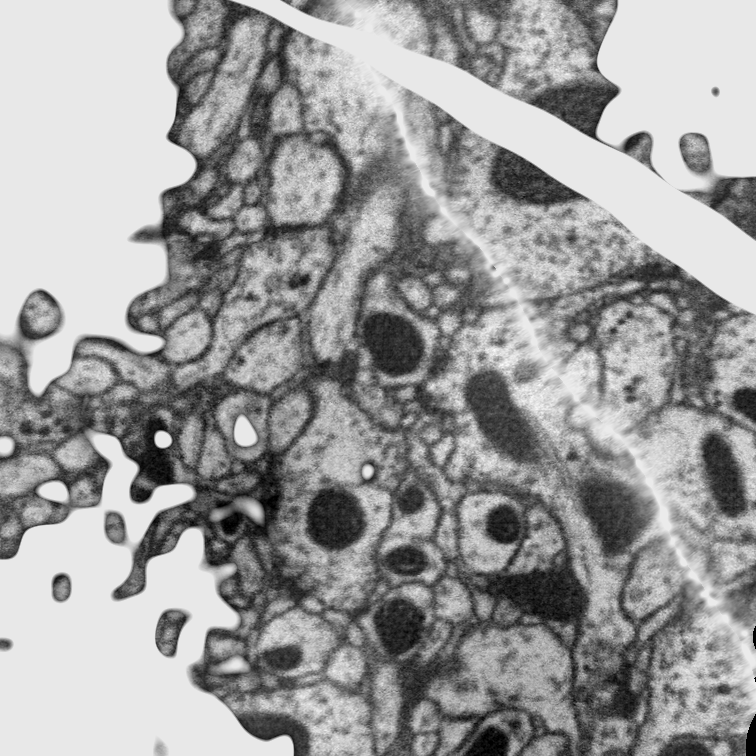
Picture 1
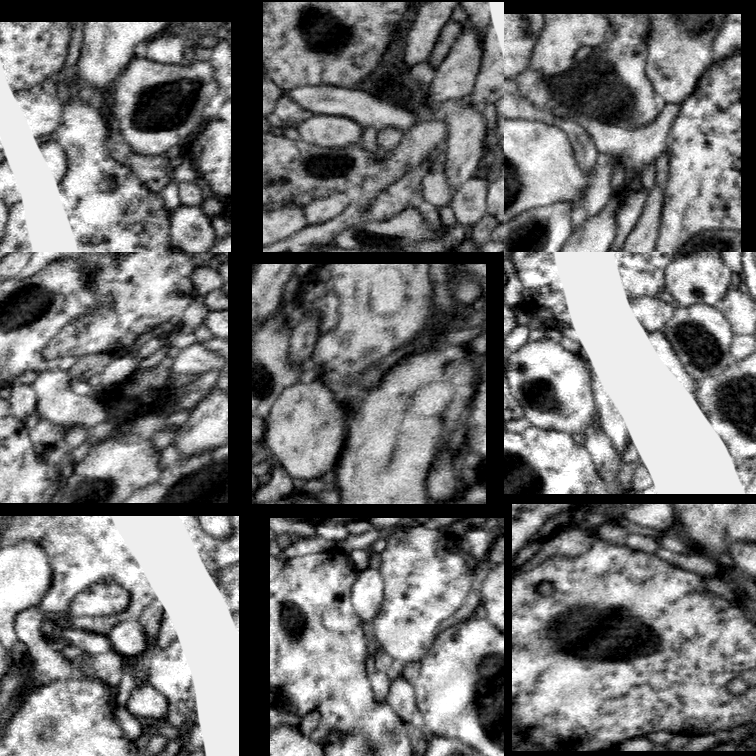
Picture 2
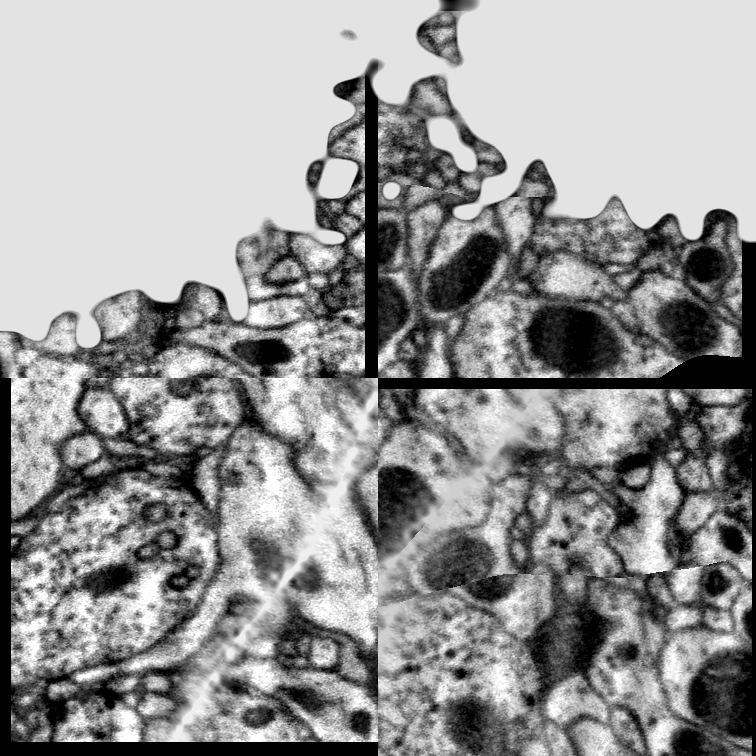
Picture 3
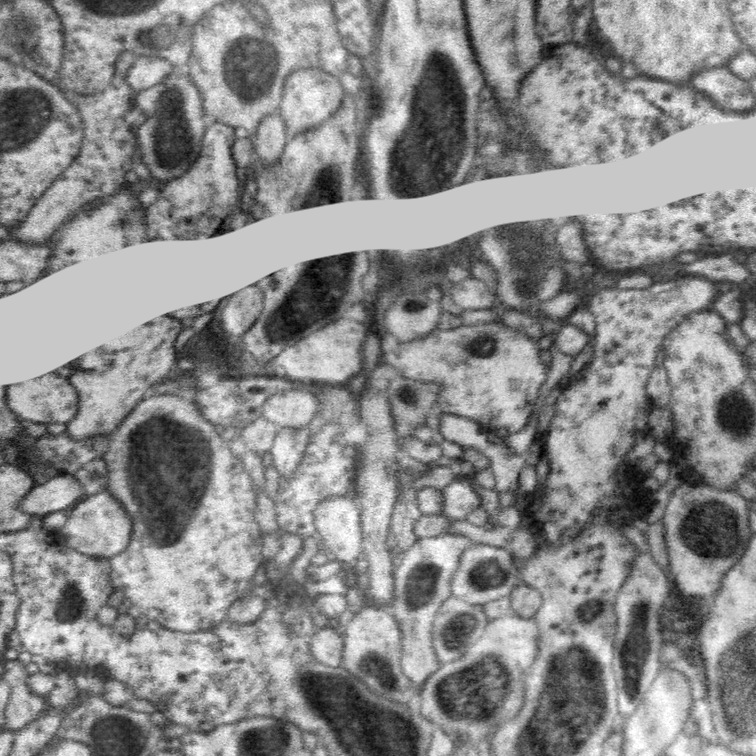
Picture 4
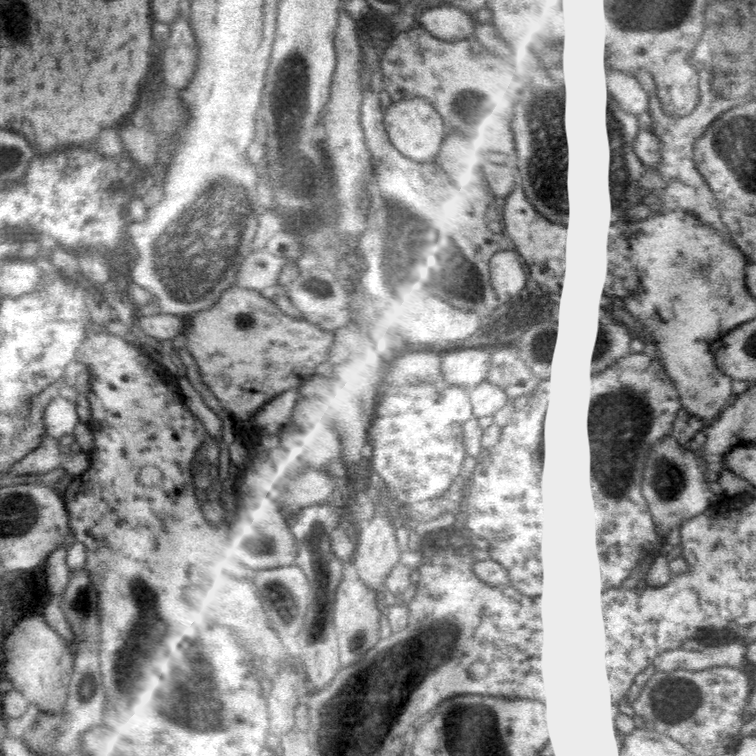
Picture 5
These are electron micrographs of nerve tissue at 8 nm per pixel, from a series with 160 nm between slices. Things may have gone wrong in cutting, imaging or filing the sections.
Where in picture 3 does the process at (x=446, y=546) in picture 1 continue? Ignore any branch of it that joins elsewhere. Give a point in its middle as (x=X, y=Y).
(x=698, y=507)

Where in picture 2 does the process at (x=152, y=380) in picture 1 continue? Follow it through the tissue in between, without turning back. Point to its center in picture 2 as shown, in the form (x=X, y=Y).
(x=351, y=103)

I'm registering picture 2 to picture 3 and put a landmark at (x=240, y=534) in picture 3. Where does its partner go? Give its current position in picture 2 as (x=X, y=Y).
(x=466, y=392)

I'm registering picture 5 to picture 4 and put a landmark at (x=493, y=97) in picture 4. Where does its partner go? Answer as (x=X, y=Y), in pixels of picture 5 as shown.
(x=241, y=121)

